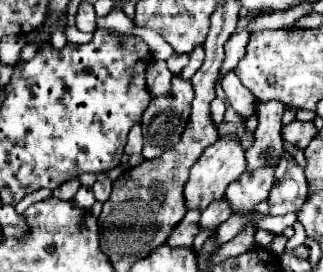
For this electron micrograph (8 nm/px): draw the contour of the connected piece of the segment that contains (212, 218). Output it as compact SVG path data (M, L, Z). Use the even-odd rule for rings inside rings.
M221 200L217 204L209 204L209 208L205 208L205 212L201 212L199 228L217 230L217 226L223 224L223 220L227 220L229 216L231 216L231 212L229 212L229 206L225 204L225 200Z

